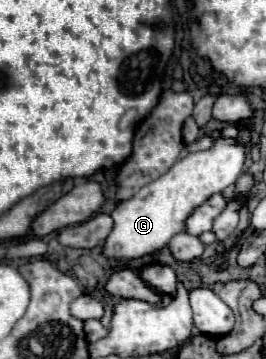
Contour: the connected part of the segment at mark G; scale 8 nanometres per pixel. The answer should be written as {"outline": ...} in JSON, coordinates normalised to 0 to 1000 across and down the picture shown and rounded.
{"outline":[[[820,384],[797,412],[714,423],[707,435],[677,440],[624,485],[534,518],[519,540],[429,579],[429,635],[391,674],[391,713],[526,719],[617,691],[654,652],[692,646],[692,618],[714,602],[714,585],[744,579],[759,563],[774,563],[774,552],[842,535],[887,507],[917,446],[925,407],[902,396],[902,384]]]}

